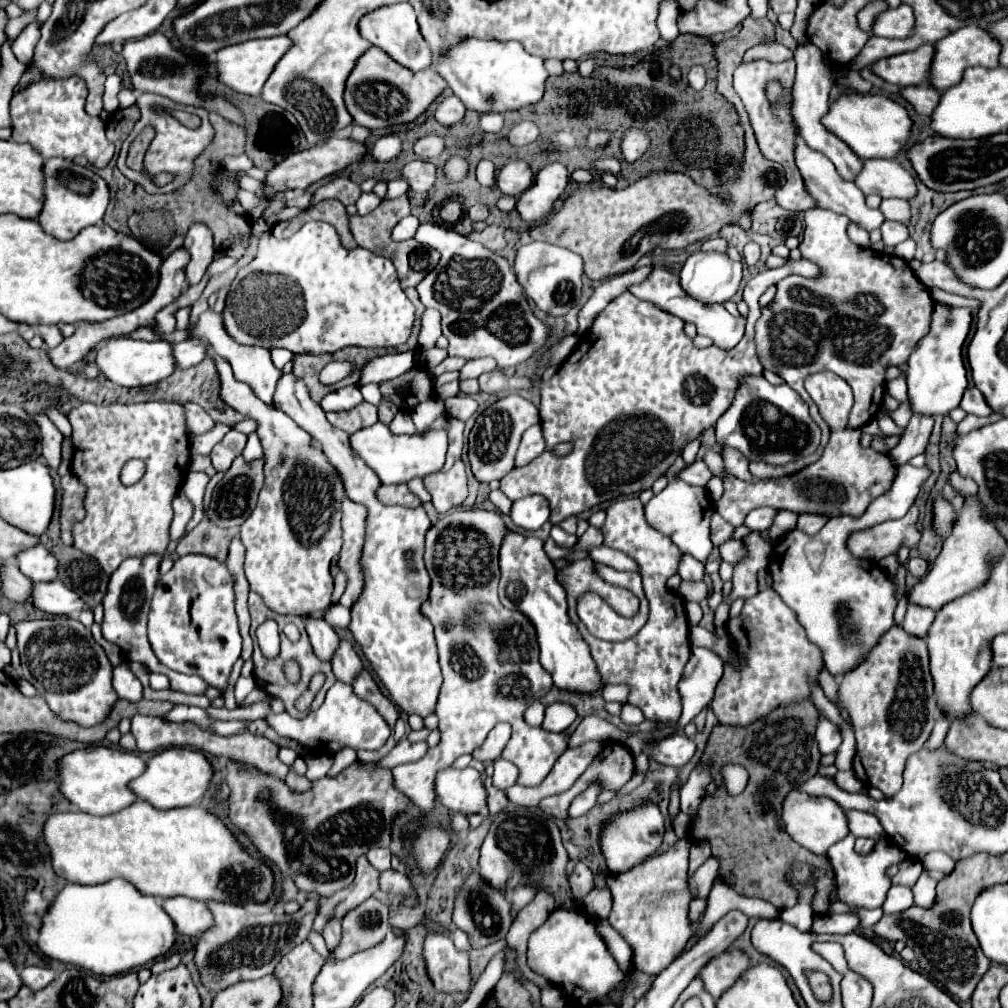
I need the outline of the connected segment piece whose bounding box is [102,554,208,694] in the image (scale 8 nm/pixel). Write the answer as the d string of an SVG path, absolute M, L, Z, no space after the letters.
M148 554L148 556L136 556L124 560L120 568L110 576L106 596L102 600L104 604L104 622L102 622L102 634L106 640L118 644L130 662L140 662L144 664L150 672L160 672L170 678L170 688L188 692L188 694L204 694L208 684L200 676L188 676L170 670L168 666L162 666L160 660L156 660L156 654L152 652L152 646L146 636L146 622L148 622L148 610L150 610L150 600L158 582L158 568L160 568L162 556L160 554Z

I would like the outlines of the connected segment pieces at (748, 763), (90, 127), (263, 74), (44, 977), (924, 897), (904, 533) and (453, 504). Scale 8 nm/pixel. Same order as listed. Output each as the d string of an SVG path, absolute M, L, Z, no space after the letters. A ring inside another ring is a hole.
M802 700L798 704L788 704L784 708L774 708L766 718L760 718L758 722L752 722L750 726L726 726L726 724L716 724L710 732L708 746L702 754L704 758L712 760L712 776L714 782L722 782L722 768L726 764L740 764L742 768L748 770L748 784L742 794L730 796L730 802L722 802L724 798L706 798L700 804L700 810L690 826L690 836L694 840L708 840L712 844L712 854L720 860L720 874L718 878L732 884L738 894L752 896L752 898L762 898L770 904L774 904L778 910L790 908L796 904L796 890L792 884L802 882L802 880L812 880L818 888L818 894L814 896L814 912L824 914L828 910L828 896L834 888L834 872L828 862L828 856L816 856L796 844L786 832L784 824L780 820L782 812L782 802L784 796L794 790L798 784L806 782L808 778L816 776L818 762L820 762L820 750L814 740L814 730L820 718L820 710L814 706L812 700Z
M70 76L64 80L40 80L36 84L32 84L26 92L14 96L10 102L12 140L20 142L20 144L30 144L44 160L52 158L52 156L60 156L60 158L68 158L68 160L74 160L76 156L86 156L96 168L108 166L108 162L114 156L114 144L108 142L104 136L104 122L100 118L92 118L86 114L86 110L84 110L86 96L88 96L88 88L86 88L86 82L80 80L80 76ZM14 102L16 102L18 114L26 122L14 122Z
M274 36L274 38L262 38L262 40L248 40L242 44L234 44L228 48L222 48L216 52L214 66L218 70L218 80L232 88L234 92L248 94L248 96L258 96L266 78L274 70L276 62L282 58L282 54L290 48L290 38L288 36Z
M30 966L20 972L22 984L28 986L30 990L42 990L44 986L48 986L54 980L54 976L56 974L50 968L40 968L40 966Z
M922 870L920 880L912 886L912 892L914 892L914 904L924 906L924 908L932 906L932 904L934 904L934 898L936 898L934 888L936 888L936 882L928 876L928 870Z
M912 506L908 514L900 520L882 522L874 528L852 532L848 536L846 546L848 550L852 550L856 558L880 562L884 556L898 552L902 544L906 544L908 548L914 548L918 544L920 532L916 530L916 520L918 520L918 508Z
M462 460L454 462L454 466L448 472L436 472L432 476L424 478L424 488L432 496L432 504L438 512L448 512L452 508L458 508L466 496L466 470Z

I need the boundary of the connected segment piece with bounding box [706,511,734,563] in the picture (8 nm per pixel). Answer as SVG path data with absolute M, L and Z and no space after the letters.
M714 511L711 516L710 527L710 540L712 540L714 549L706 563L720 559L718 551L719 546L722 542L726 542L726 540L730 538L730 534L732 534L732 530L734 530L734 526L730 526L730 524L728 524L728 522L726 522L726 520L724 520L724 518L722 518L722 516L716 511Z

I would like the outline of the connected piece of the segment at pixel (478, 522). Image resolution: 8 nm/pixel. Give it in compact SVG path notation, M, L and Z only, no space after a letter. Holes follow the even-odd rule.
M456 510L438 520L426 534L426 570L430 574L430 598L422 606L424 616L432 622L440 668L444 674L444 684L436 704L436 716L440 720L440 744L430 748L426 756L418 762L400 764L392 770L394 786L406 794L422 812L430 814L436 802L436 772L448 768L458 756L472 754L480 748L498 722L508 722L512 726L512 738L507 743L501 757L518 766L522 786L542 784L554 762L568 748L570 736L550 734L542 728L528 726L524 722L524 710L530 704L530 688L543 688L541 696L553 686L550 674L538 662L538 644L532 624L512 610L506 610L498 600L498 550L504 536L504 522L500 514L488 510ZM520 626L528 636L524 648L510 648L502 652L502 632ZM508 656L520 658L516 662Z

